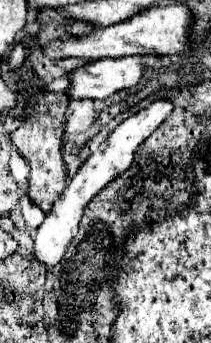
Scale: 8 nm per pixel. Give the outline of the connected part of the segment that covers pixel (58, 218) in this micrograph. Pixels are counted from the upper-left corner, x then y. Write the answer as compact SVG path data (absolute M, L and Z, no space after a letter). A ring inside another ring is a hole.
M158 99L158 101L152 101L148 107L140 109L136 115L128 117L126 121L122 121L112 133L110 137L86 159L86 163L78 169L78 173L74 175L74 179L70 179L68 187L64 189L62 197L56 199L52 203L52 211L46 215L44 223L38 227L36 231L36 239L34 239L34 257L38 263L46 265L46 267L54 267L66 253L66 247L68 243L72 241L76 229L78 229L78 223L82 219L82 213L84 213L84 207L90 203L90 199L94 195L100 193L100 189L110 183L112 179L116 179L122 171L126 171L130 165L132 165L132 159L134 159L134 151L138 149L138 145L150 137L158 127L160 123L172 113L174 109L174 103L170 99Z

